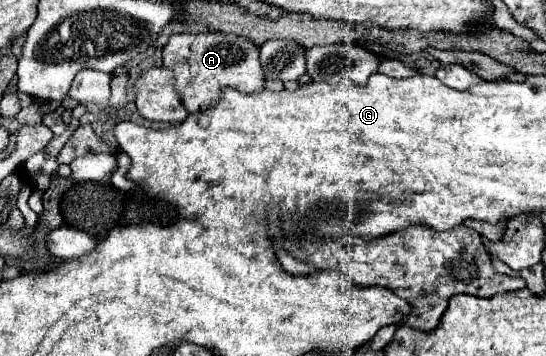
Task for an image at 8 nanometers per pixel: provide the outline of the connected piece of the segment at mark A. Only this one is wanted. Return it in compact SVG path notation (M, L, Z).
M174 34L162 50L162 62L174 74L174 86L188 112L204 110L218 102L220 88L230 86L252 94L264 88L264 74L258 60L258 46L234 34Z

